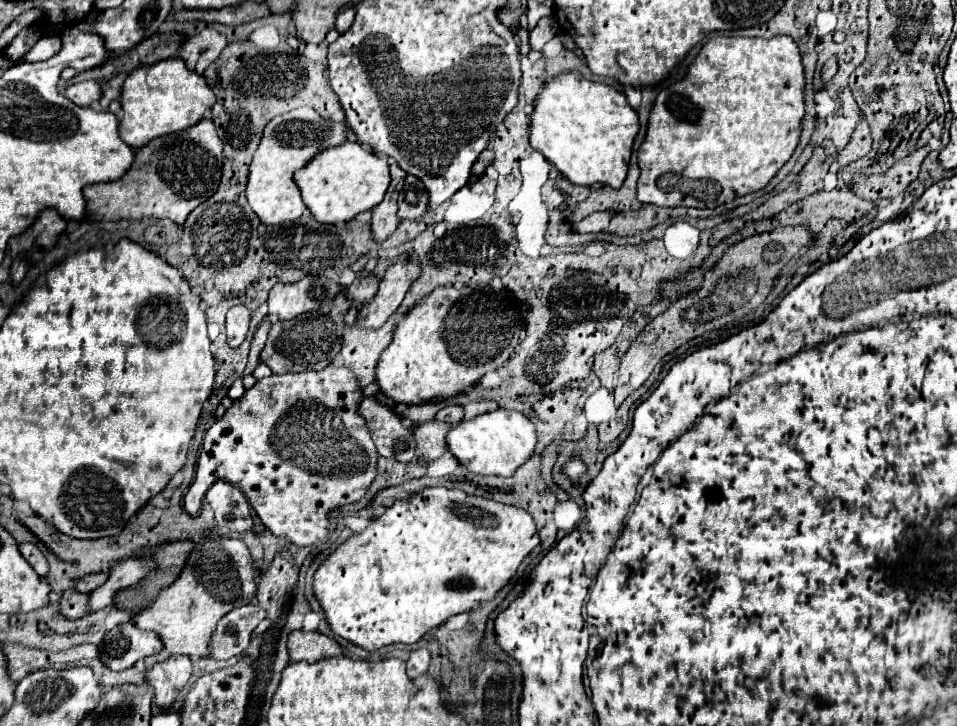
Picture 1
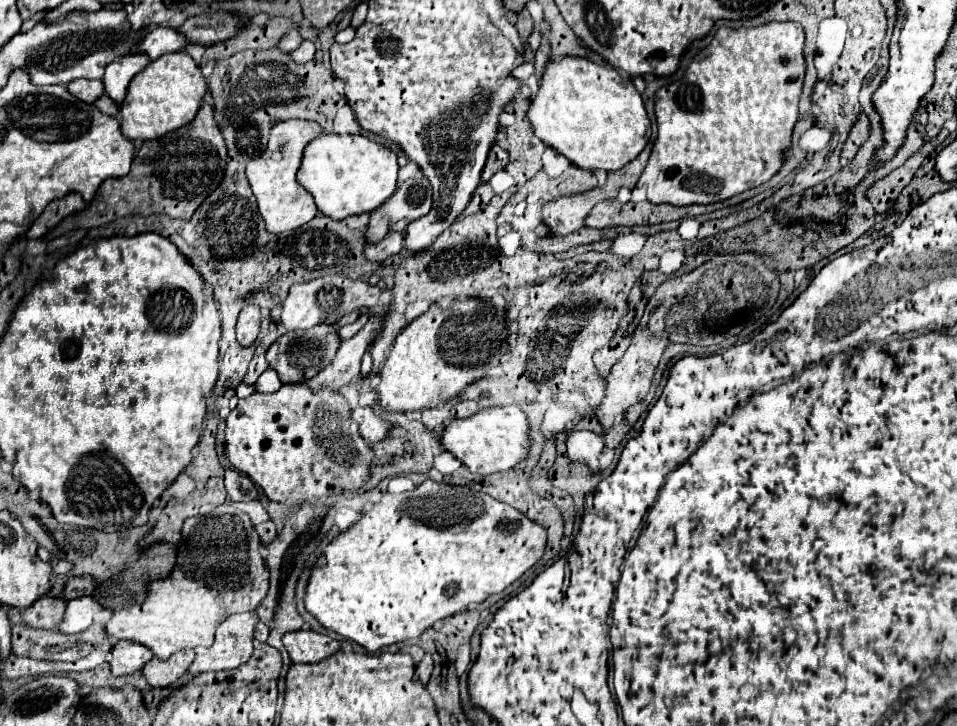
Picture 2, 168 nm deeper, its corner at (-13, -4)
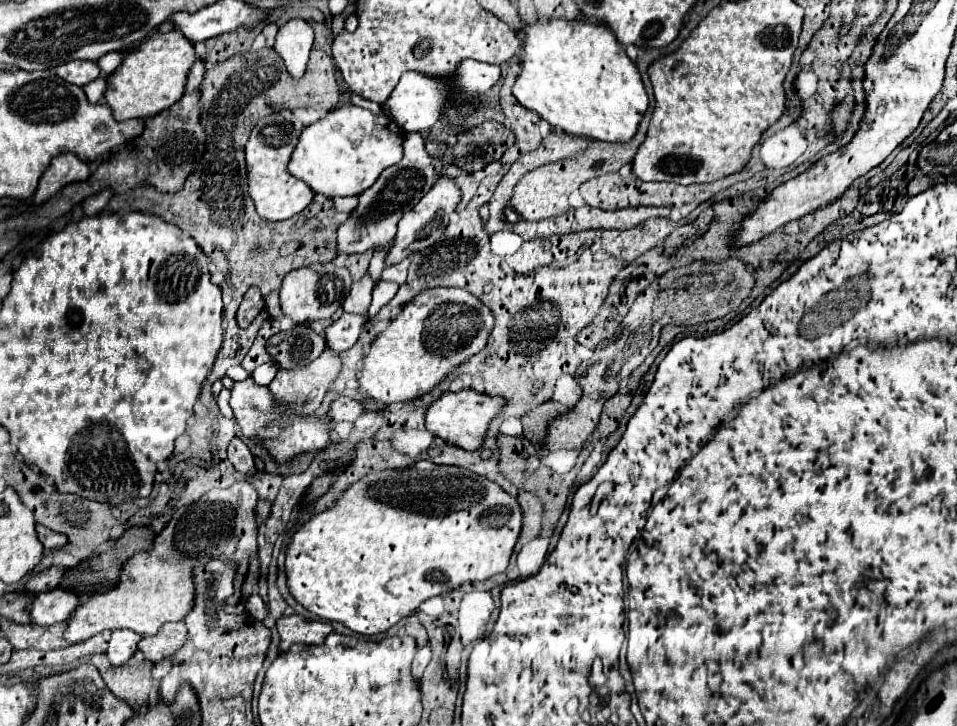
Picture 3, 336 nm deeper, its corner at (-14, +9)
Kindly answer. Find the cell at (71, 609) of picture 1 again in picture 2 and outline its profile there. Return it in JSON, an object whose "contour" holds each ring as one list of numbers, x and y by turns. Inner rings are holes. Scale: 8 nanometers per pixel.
{"contour":[[45,596,37,600,37,604,25,608,21,612,21,620,29,628,51,630,51,628,57,628,57,624,63,620,63,612,65,612,65,600]]}

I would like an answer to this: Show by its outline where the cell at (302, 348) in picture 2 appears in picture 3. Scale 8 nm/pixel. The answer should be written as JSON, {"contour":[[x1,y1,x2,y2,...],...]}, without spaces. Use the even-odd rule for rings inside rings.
{"contour":[[308,321,270,337,266,351,282,369,298,369,312,363,326,349,326,337,308,327]]}

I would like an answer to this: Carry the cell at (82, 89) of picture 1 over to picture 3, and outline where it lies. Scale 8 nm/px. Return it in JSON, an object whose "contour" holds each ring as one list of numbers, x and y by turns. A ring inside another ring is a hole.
{"contour":[[70,61,70,63,64,63,62,67,58,67,56,73,68,83,84,87,86,83,100,77,100,67,94,61]]}

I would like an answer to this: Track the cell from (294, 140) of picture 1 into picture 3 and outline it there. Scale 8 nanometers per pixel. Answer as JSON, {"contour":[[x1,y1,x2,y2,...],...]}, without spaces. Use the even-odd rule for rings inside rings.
{"contour":[[290,109,278,111,262,119,246,143,246,167,248,167,248,193,256,205,256,213,268,221,284,221,300,211,304,211,312,199,314,191,300,179,288,173,290,155,296,149,298,137,304,129,304,123,294,117]]}

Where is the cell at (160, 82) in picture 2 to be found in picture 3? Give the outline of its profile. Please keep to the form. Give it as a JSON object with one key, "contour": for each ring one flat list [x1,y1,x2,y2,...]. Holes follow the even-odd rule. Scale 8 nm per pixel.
{"contour":[[170,31,166,35,154,33,146,37,140,47,122,61,120,69,106,77,106,101,114,111,114,119,148,119,178,103,184,97,188,73,196,61,194,45,180,31]]}

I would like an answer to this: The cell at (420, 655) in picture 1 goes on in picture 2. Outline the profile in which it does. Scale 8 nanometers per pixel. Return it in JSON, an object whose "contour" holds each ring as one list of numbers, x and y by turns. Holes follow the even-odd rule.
{"contour":[[425,654,423,660,417,664,415,680,421,682,421,684,427,684,429,678,431,678,431,672,433,672,433,658,431,658,431,654]]}

